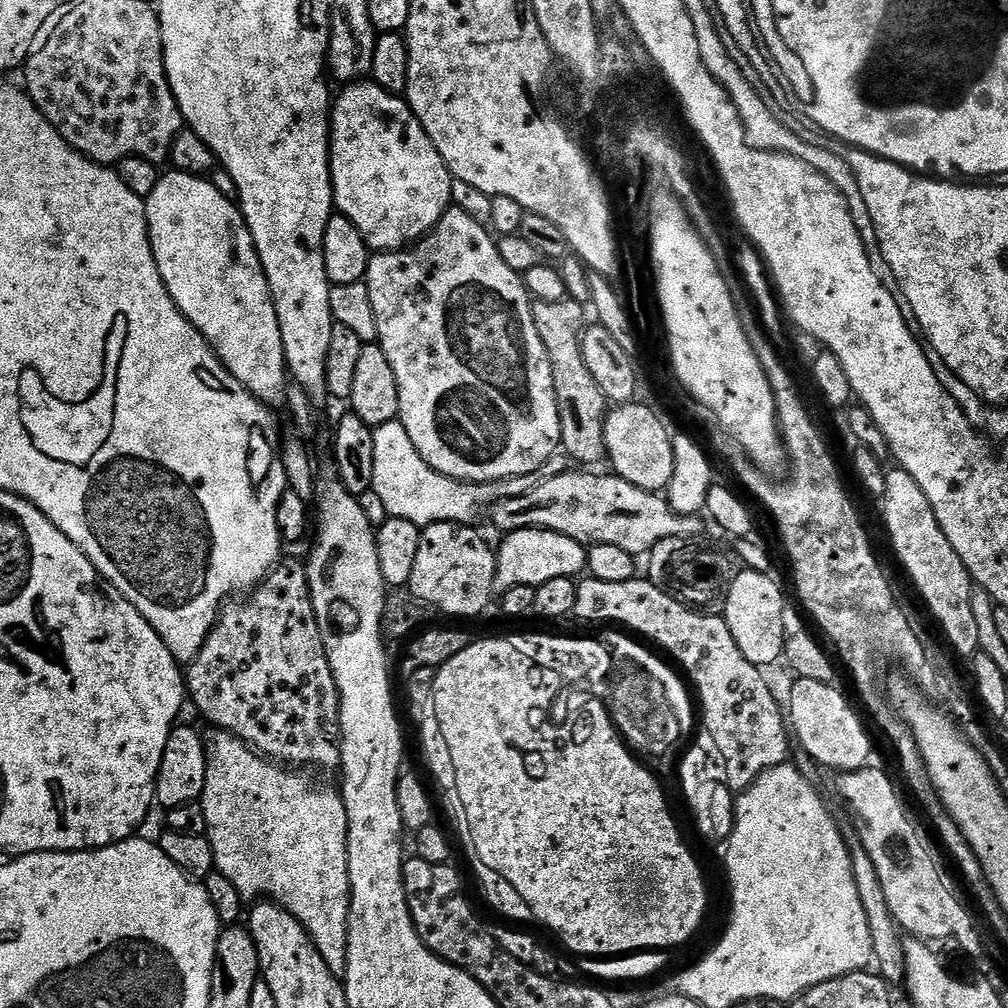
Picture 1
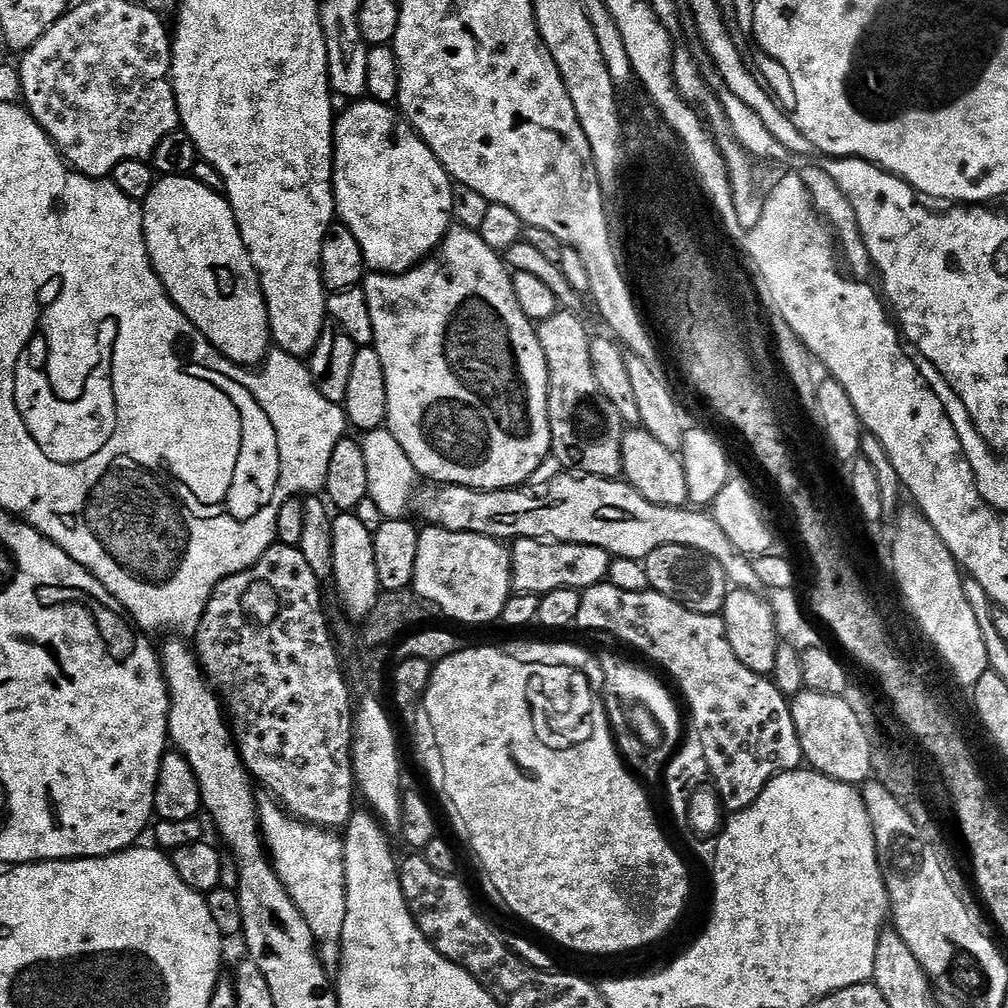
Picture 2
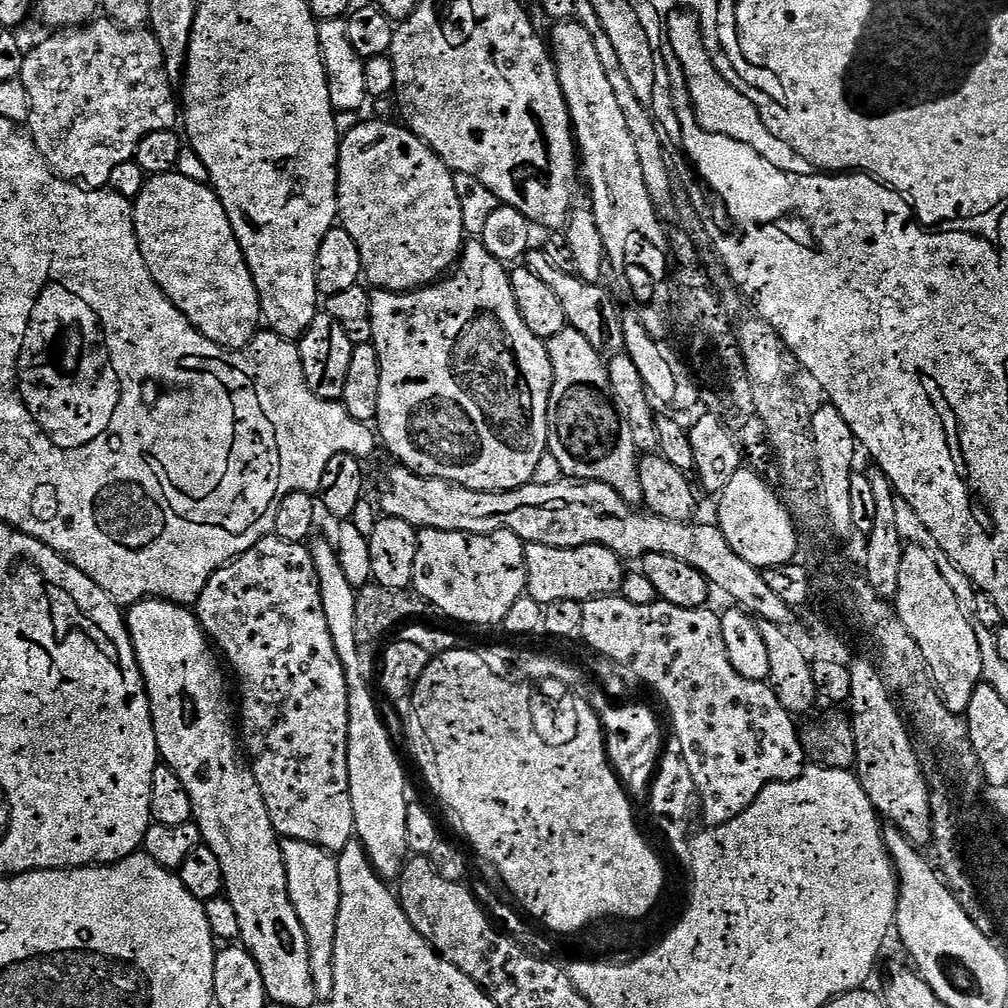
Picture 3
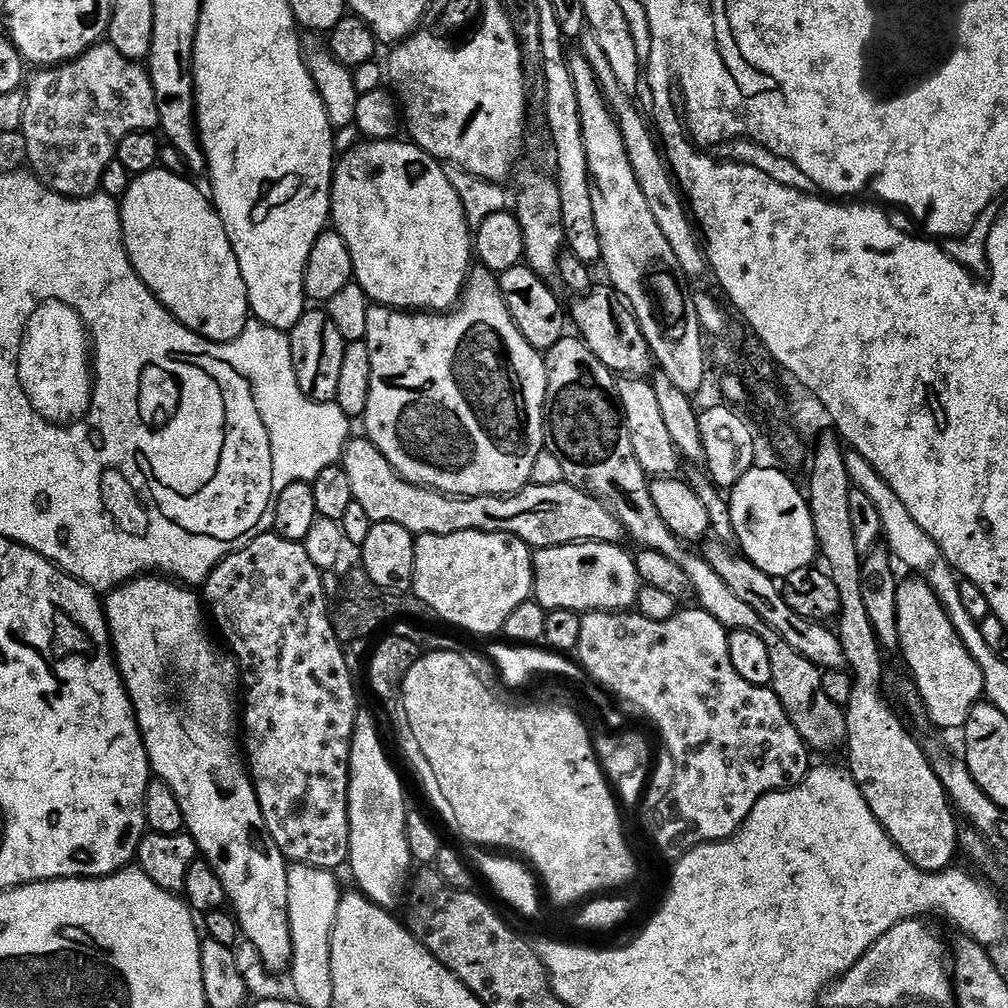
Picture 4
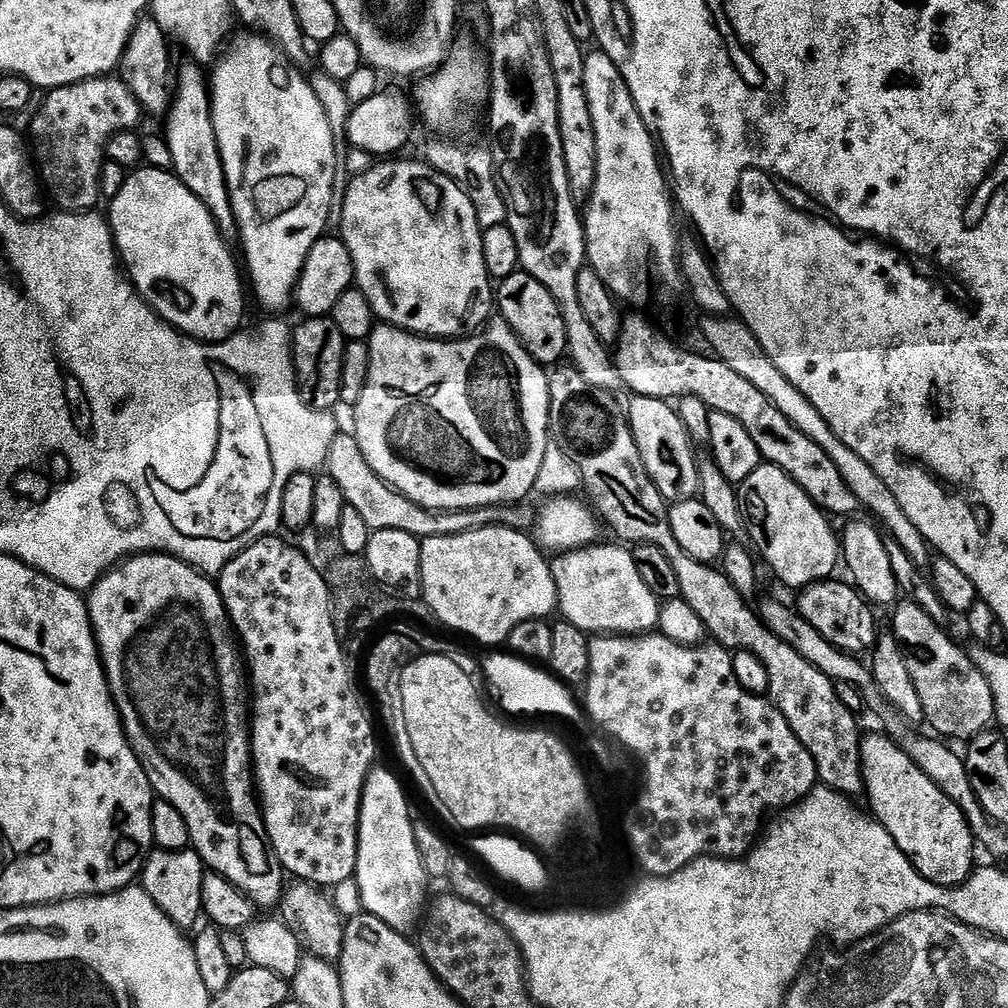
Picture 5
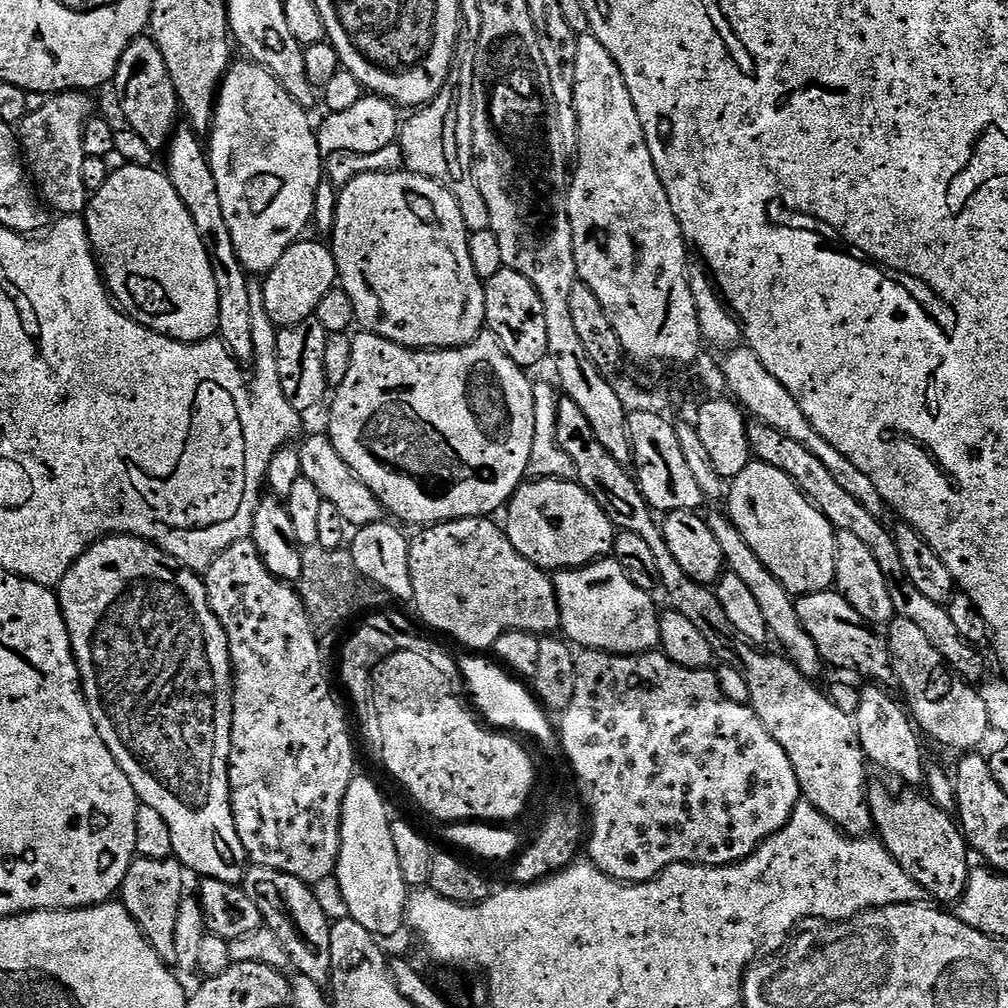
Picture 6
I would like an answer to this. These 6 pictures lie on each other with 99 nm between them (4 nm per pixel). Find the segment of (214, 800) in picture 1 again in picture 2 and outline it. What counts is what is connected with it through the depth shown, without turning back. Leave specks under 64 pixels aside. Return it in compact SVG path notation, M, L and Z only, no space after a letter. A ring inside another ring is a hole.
M261 799L260 834L273 868L282 886L290 894L294 906L306 918L310 934L314 934L316 953L329 977L340 975L342 925L346 923L346 878L344 877L344 842L335 831L310 824L289 814L275 799Z

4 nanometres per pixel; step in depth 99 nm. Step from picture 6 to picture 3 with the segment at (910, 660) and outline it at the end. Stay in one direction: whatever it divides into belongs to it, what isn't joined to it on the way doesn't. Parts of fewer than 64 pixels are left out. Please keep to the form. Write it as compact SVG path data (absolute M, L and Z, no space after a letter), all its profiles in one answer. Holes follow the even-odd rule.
M908 544L904 549L901 560L901 569L898 573L898 588L894 599L896 612L902 623L910 632L910 637L922 650L922 658L928 666L930 679L935 685L936 691L943 697L944 704L954 713L967 713L971 696L980 683L984 671L982 670L982 650L978 646L976 637L977 625L964 613L961 597L950 590L950 582L942 578L942 570L938 570L938 559L928 553L927 547L918 544Z

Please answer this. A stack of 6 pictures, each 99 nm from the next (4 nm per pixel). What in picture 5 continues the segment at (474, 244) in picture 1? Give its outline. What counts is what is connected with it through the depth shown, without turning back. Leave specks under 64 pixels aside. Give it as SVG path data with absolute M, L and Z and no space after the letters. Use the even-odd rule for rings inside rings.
M503 322L489 323L481 327L475 334L464 334L459 338L429 338L417 336L414 332L406 332L402 328L394 328L390 324L381 323L373 327L368 337L368 371L364 387L360 389L354 405L356 411L356 429L354 435L366 462L376 474L382 477L391 488L402 493L406 498L418 502L423 508L436 512L455 512L459 510L475 510L491 506L508 506L520 502L531 488L537 487L540 478L540 467L550 447L550 390L548 389L549 373L536 363L534 357L520 344L518 337Z

